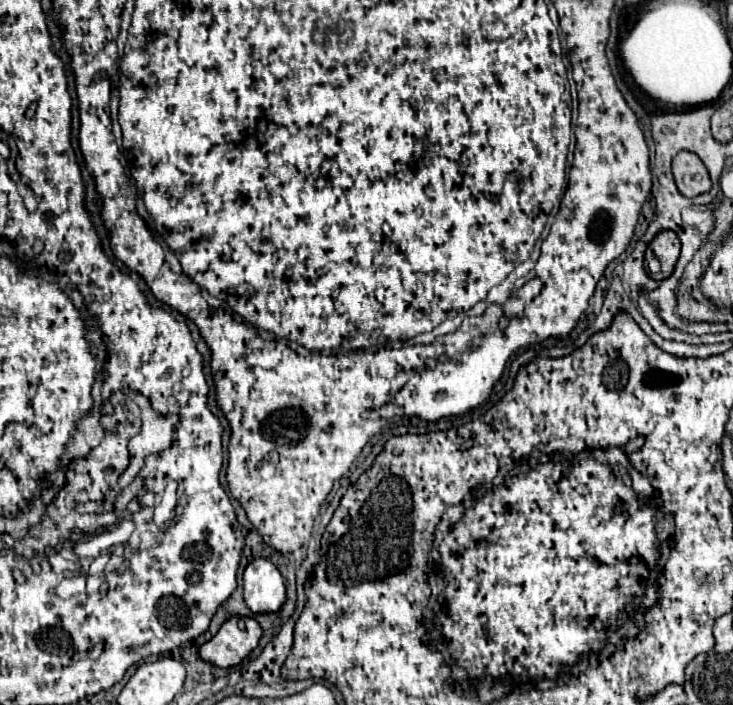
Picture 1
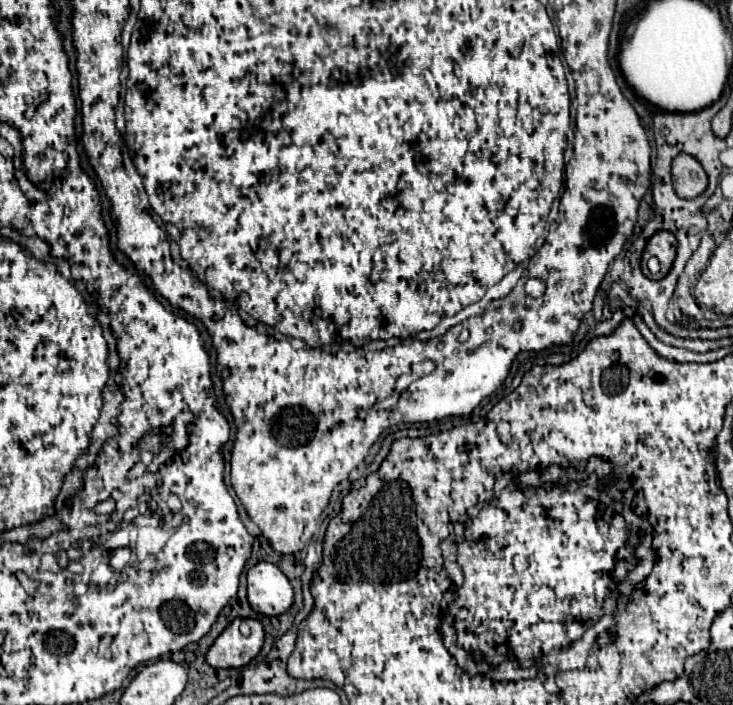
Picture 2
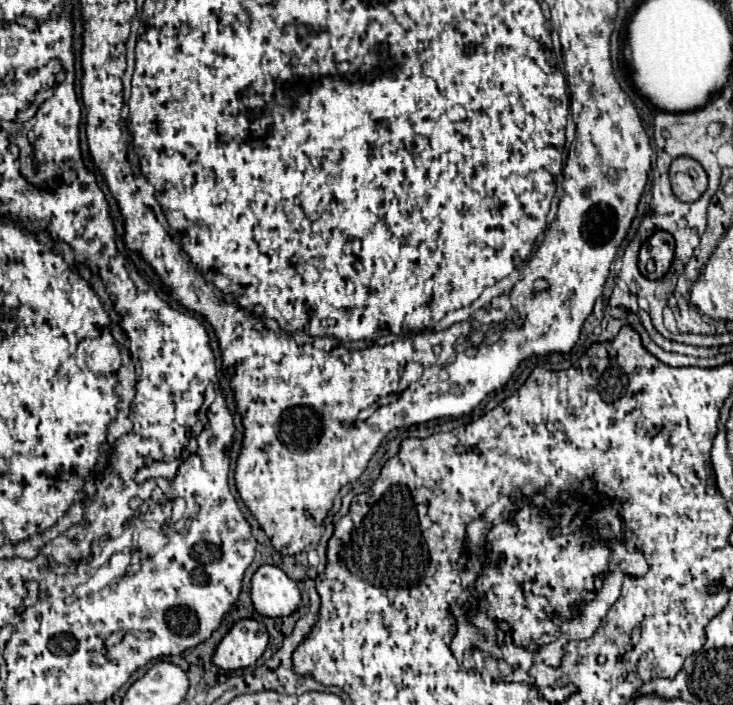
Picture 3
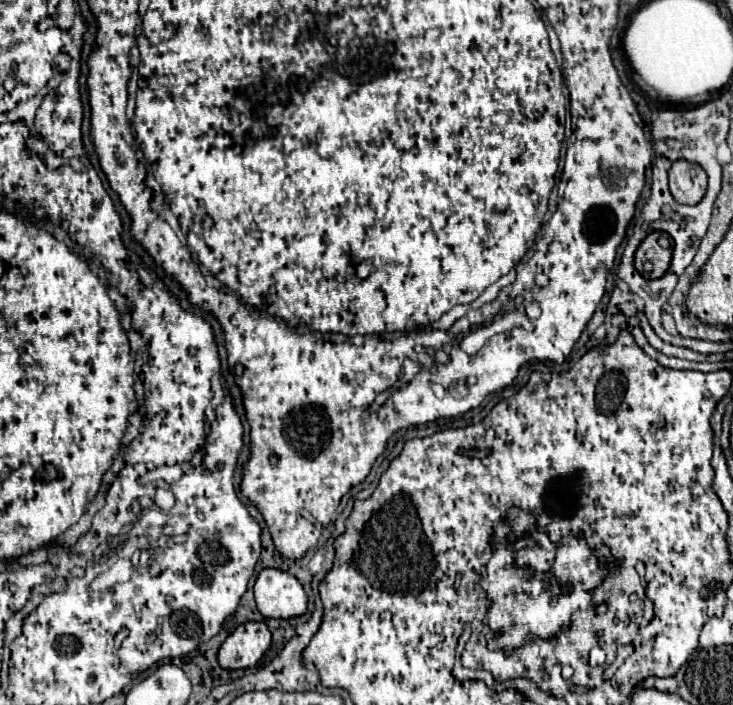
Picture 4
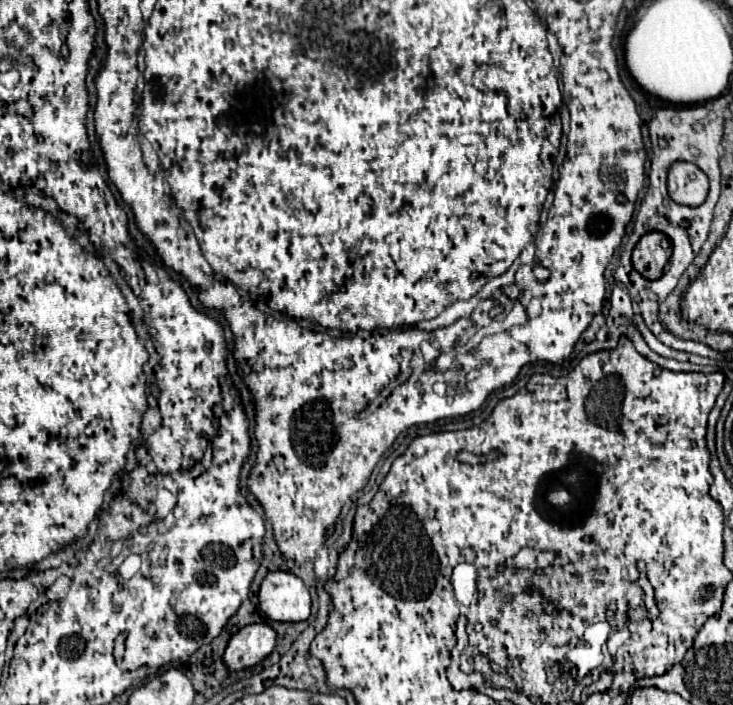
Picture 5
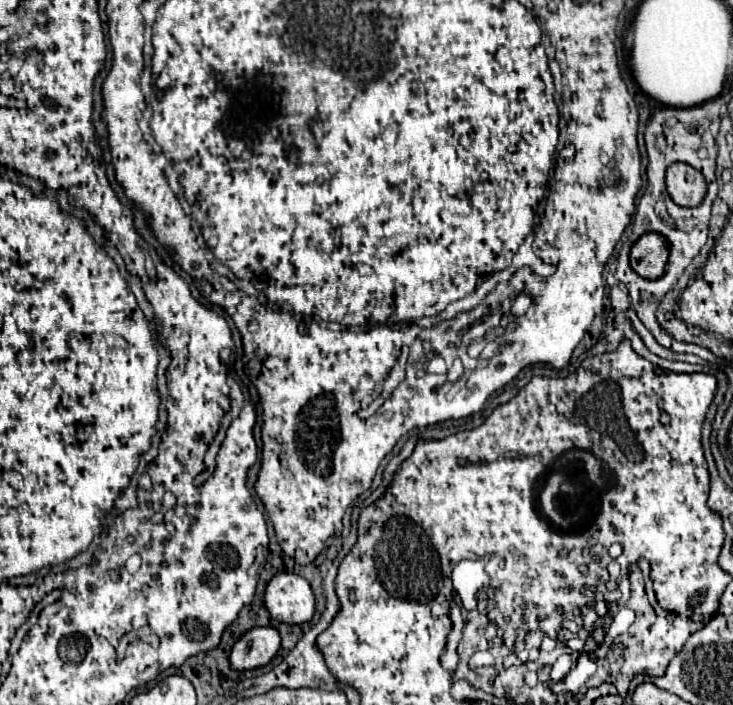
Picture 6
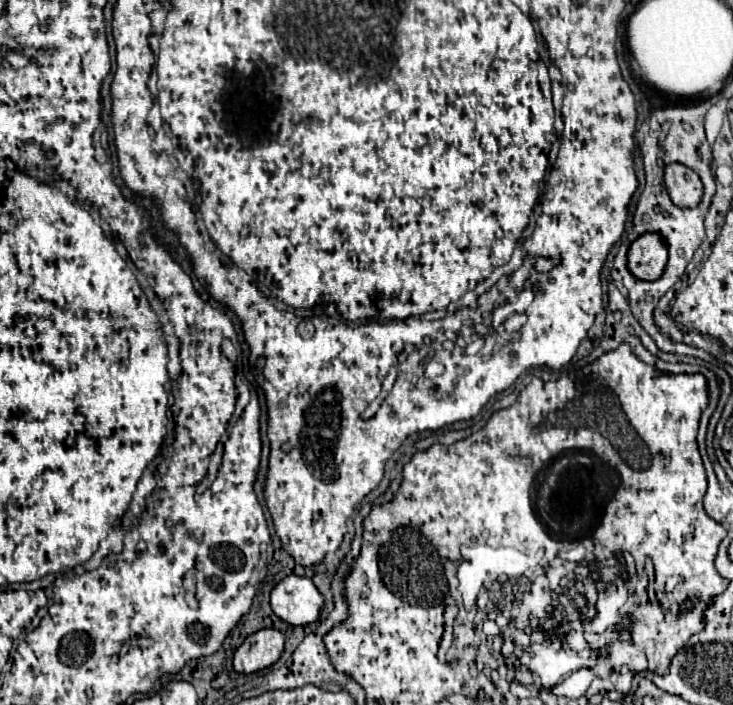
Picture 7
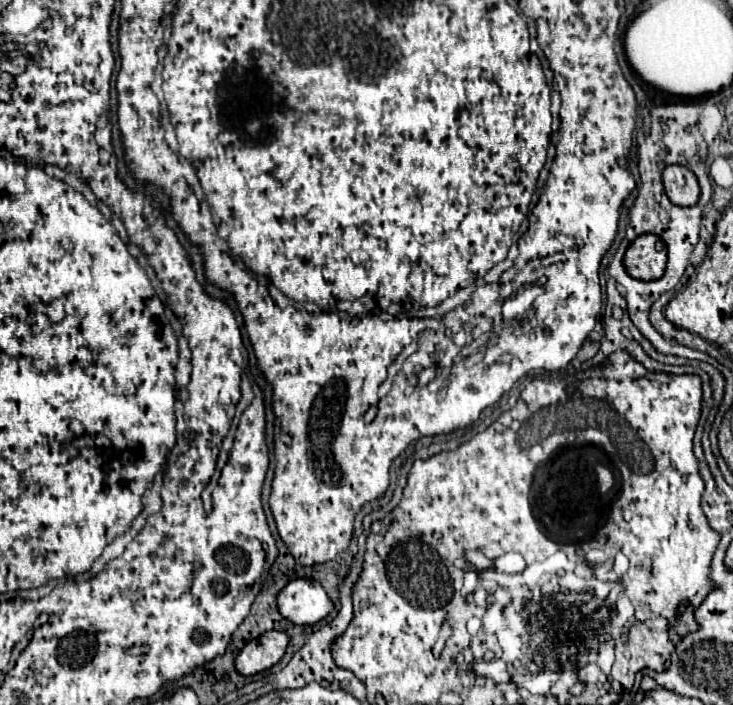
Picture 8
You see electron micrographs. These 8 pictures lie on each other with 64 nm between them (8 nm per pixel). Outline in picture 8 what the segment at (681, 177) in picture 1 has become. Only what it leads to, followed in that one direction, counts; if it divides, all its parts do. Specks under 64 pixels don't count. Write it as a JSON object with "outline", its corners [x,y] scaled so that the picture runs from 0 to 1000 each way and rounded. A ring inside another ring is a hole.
{"outline":[[[928,233],[909,235],[903,247],[903,258],[911,281],[922,292],[947,292],[952,287],[955,264],[952,264],[952,252],[941,238]]]}

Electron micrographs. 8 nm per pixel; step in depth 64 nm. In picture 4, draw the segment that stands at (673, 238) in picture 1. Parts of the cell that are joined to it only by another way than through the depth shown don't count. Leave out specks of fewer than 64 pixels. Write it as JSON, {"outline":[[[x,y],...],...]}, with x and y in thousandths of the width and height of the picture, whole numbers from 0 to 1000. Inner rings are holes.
{"outline":[[[889,329],[876,340],[876,346],[868,355],[868,383],[879,394],[903,394],[914,377],[914,366],[917,366],[914,335],[909,329]],[[903,338],[909,338],[909,349],[903,346]],[[881,369],[892,374],[889,386],[879,386]]]}

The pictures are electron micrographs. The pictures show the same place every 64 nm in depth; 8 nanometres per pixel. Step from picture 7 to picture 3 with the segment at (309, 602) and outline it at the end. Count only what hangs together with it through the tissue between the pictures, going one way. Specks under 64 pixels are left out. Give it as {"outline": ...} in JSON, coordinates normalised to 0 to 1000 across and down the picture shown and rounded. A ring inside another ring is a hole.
{"outline":[[[355,803],[341,828],[341,848],[357,874],[382,877],[398,871],[409,860],[409,837],[379,803]]]}

